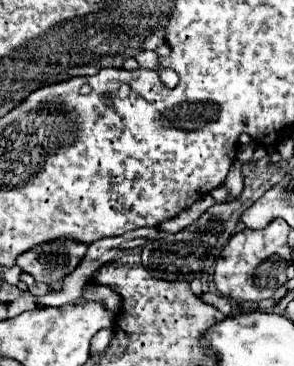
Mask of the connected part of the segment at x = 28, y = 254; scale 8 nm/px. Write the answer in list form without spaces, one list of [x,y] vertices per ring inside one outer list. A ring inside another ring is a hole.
[[[69,239],[67,243],[43,243],[41,247],[31,247],[23,255],[19,255],[17,265],[21,267],[21,271],[33,275],[37,283],[51,285],[69,275],[81,263],[87,247],[87,243],[77,243],[73,239]]]

